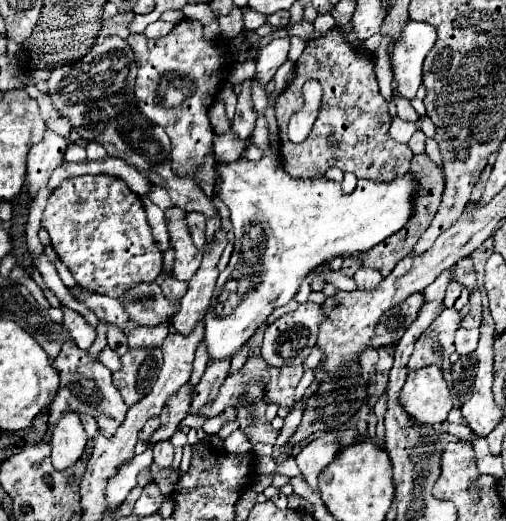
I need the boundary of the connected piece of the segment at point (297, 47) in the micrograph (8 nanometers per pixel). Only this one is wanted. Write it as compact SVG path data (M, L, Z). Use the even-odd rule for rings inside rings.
M291 37L291 51L289 51L289 61L297 61L299 57L301 57L301 53L303 53L303 49L305 49L305 41L303 39L299 39L299 37Z

